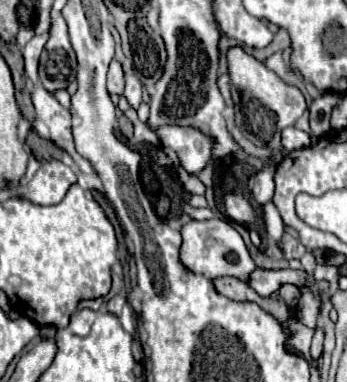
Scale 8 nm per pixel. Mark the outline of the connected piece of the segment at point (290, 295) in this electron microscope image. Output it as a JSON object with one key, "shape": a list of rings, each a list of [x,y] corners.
{"shape":[[[286,284],[284,288],[280,288],[280,296],[284,298],[286,306],[296,312],[296,306],[298,306],[298,298],[300,298],[300,290],[298,288],[292,288],[290,284]]]}

